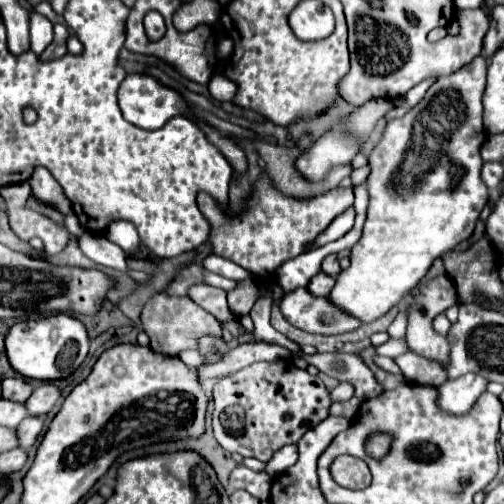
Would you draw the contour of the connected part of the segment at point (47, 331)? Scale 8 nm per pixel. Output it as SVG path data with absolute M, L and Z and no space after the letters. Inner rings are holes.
M69 314L51 316L43 320L27 320L15 324L9 334L5 336L5 348L9 364L15 372L25 378L39 380L39 382L55 382L79 368L83 358L89 352L89 338L85 326Z

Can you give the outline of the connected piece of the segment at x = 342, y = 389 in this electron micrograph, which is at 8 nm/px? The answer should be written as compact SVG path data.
M339 384L335 390L331 390L331 400L333 402L347 402L353 396L353 390L349 388L349 384Z

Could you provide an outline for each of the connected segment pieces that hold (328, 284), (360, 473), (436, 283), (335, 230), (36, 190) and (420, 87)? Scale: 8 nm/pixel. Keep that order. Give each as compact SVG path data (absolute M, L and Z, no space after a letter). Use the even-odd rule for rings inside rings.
M319 272L317 276L311 278L311 282L307 284L307 290L309 290L313 296L319 296L319 298L321 298L321 296L329 296L333 284L335 284L335 278L325 276L323 272Z
M339 456L331 464L331 476L339 486L345 486L351 490L359 490L371 484L371 474L367 464L353 456Z
M437 276L435 280L427 282L425 286L417 286L413 288L407 298L403 300L403 304L407 306L407 312L409 312L409 326L407 326L407 344L413 352L417 352L419 356L425 356L425 358L435 358L438 362L441 362L445 367L449 363L450 344L446 336L439 336L431 322L437 314L445 312L449 306L457 304L457 292L455 292L455 286L451 282L449 276Z
M351 206L349 210L345 210L343 214L339 214L317 238L315 238L315 248L317 246L325 246L341 236L345 236L351 228L353 228L353 222L355 222L355 208Z
M37 168L33 172L33 176L29 178L29 186L31 186L31 194L41 204L47 204L47 206L59 210L63 216L71 214L71 200L65 196L63 188L57 184L57 180L45 168Z
M423 80L421 84L417 84L417 86L413 86L407 94L405 94L405 100L407 100L407 108L415 108L417 104L419 104L419 100L425 96L425 92L427 92L427 88L433 84L435 80Z

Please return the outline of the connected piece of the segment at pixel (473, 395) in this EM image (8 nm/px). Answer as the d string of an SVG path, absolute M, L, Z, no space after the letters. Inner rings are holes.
M461 376L457 380L447 380L437 388L437 406L449 416L463 416L473 408L477 398L485 392L487 380L481 376Z

